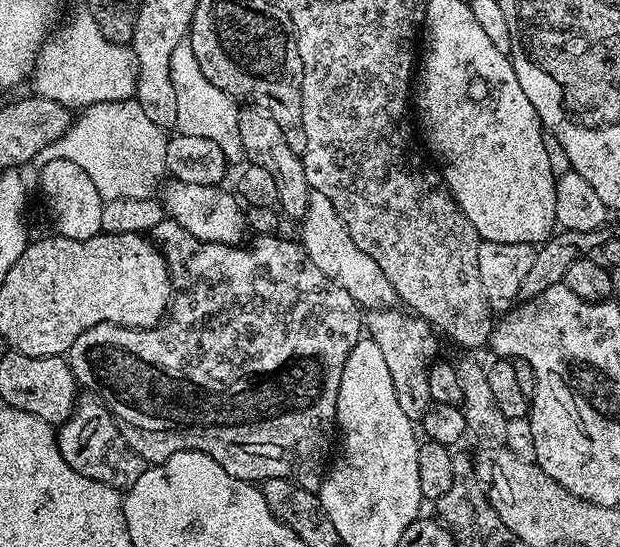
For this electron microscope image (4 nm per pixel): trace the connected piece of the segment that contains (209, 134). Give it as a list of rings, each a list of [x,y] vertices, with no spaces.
[[[188,41],[175,45],[175,53],[171,57],[171,81],[175,85],[175,97],[179,101],[176,130],[187,137],[207,137],[207,141],[215,141],[215,145],[219,145],[230,164],[242,162],[245,150],[239,141],[241,111],[237,107],[238,100],[223,93],[223,89],[203,77],[203,69],[199,69],[199,61],[195,61],[195,53],[191,51]]]

